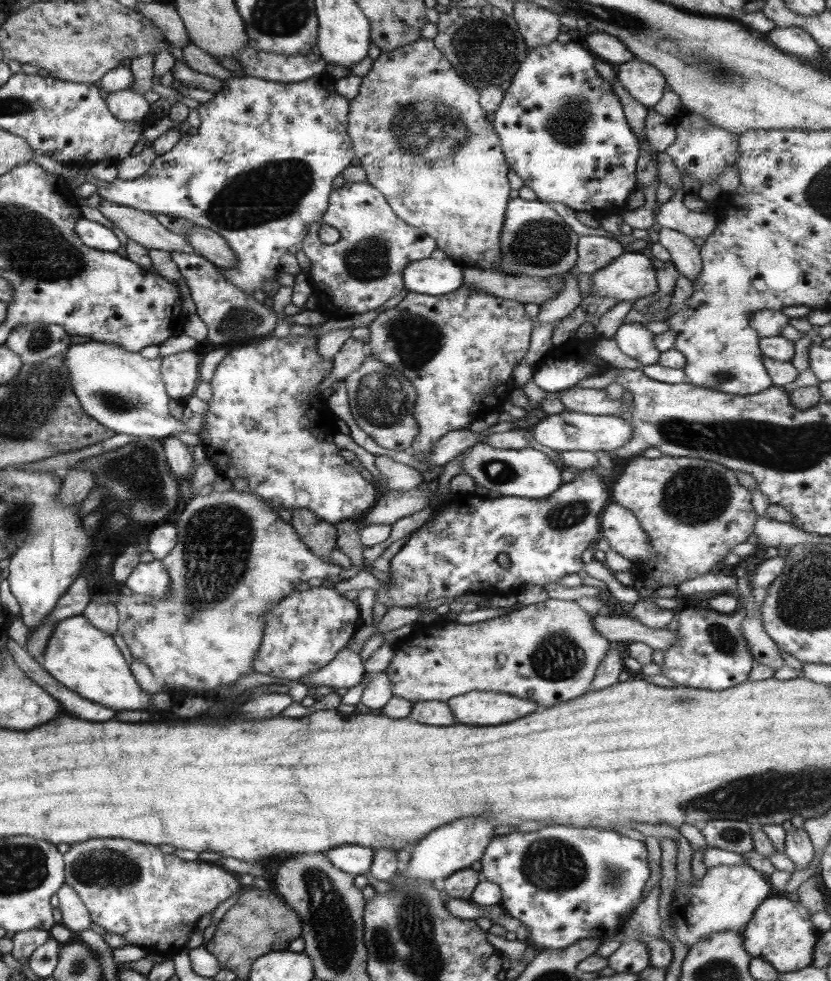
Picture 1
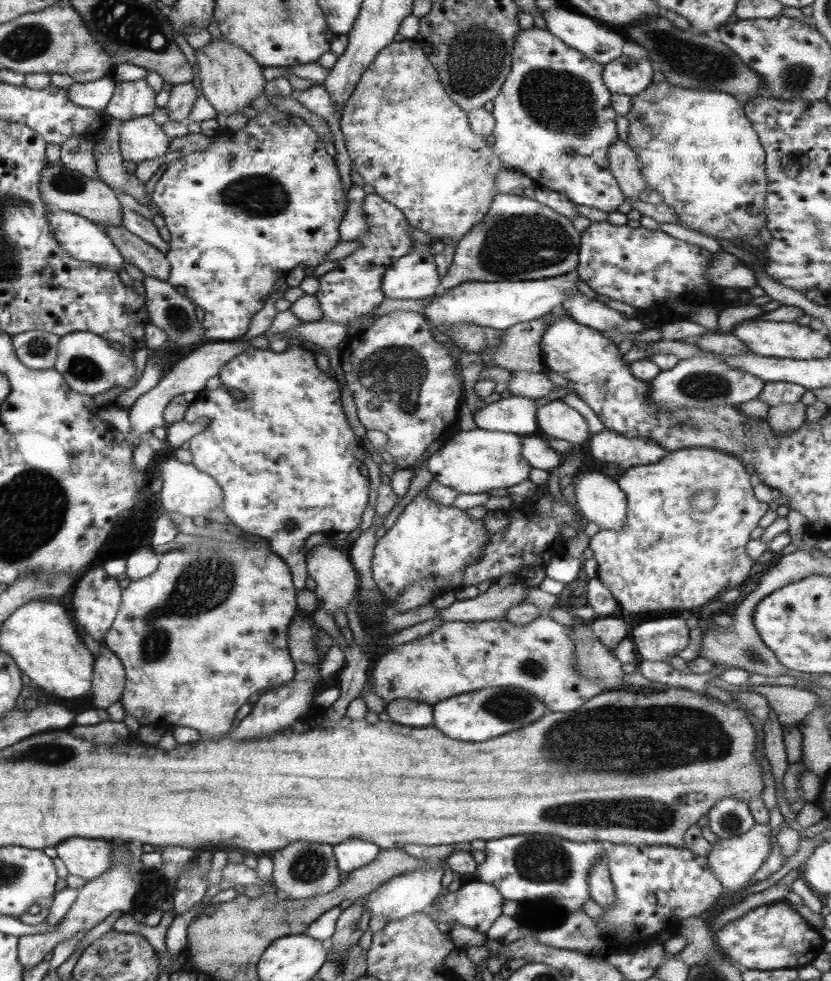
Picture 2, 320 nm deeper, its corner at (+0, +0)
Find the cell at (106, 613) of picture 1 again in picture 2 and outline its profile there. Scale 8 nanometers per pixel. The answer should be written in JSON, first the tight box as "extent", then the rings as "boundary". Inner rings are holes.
{"extent":[88,642,124,710],"boundary":[[[99,642],[99,655],[94,658],[88,701],[93,709],[105,710],[120,700],[124,689],[124,670],[120,660]]]}

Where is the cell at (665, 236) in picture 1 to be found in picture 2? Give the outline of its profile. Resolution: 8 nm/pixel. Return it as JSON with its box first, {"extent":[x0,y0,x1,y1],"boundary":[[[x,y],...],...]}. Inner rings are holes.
{"extent":[607,136,646,204],"boundary":[[[617,136],[617,139],[608,146],[607,160],[611,176],[616,180],[622,195],[630,204],[639,201],[638,193],[646,186],[640,175],[640,166],[635,152]]]}

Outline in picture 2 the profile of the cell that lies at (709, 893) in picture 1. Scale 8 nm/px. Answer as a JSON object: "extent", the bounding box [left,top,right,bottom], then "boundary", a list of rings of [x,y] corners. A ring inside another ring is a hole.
{"extent":[705,824,771,894],"boundary":[[[754,824],[745,834],[738,835],[737,838],[719,839],[718,842],[712,844],[709,854],[705,857],[709,870],[715,874],[718,881],[722,884],[723,893],[732,894],[740,892],[749,885],[748,880],[765,862],[765,858],[769,856],[771,851],[771,831],[769,824]]]}

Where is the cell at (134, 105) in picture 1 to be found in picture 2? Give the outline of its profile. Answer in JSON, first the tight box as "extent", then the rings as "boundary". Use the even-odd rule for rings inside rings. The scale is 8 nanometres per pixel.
{"extent":[118,116,168,165],"boundary":[[[151,116],[131,118],[121,122],[118,147],[122,160],[135,165],[163,156],[168,151],[167,136]]]}

